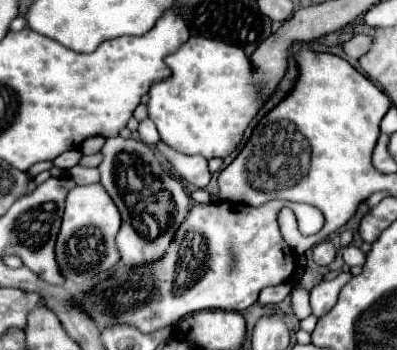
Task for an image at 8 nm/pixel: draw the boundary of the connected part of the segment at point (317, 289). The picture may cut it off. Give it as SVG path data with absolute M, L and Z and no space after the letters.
M342 272L335 280L321 280L311 288L311 292L309 292L311 308L313 308L313 314L317 318L321 318L327 310L331 310L335 306L341 286L347 284L347 280L351 278L351 273Z

